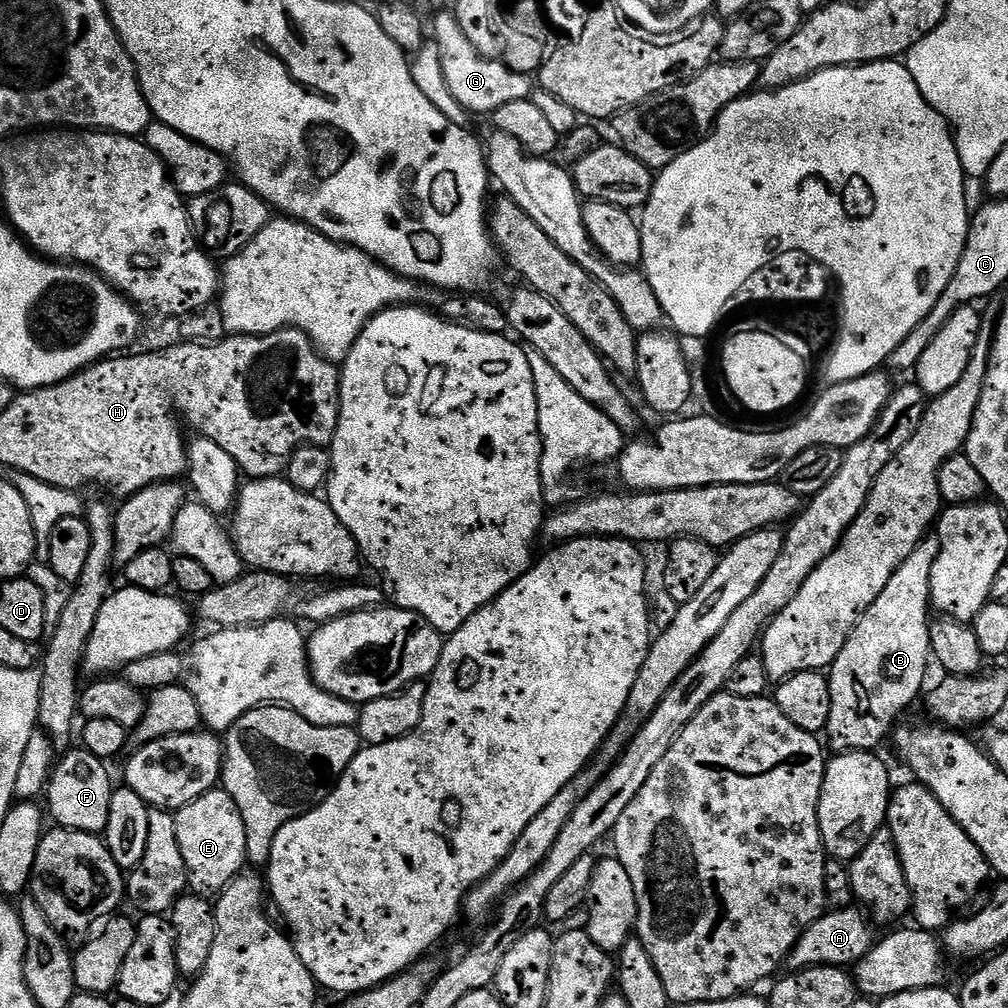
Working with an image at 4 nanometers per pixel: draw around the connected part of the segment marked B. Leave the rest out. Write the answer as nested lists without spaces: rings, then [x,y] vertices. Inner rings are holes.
[[[934,534],[924,536],[918,542],[918,546],[914,546],[914,550],[910,553],[910,558],[906,558],[906,562],[902,562],[902,566],[898,566],[898,570],[894,570],[893,576],[890,577],[890,582],[886,582],[886,590],[882,590],[882,594],[878,594],[878,598],[874,598],[874,602],[868,607],[866,614],[862,614],[862,618],[854,626],[854,630],[850,634],[846,646],[842,646],[838,658],[830,665],[830,671],[827,673],[828,685],[830,686],[830,718],[828,719],[826,729],[826,737],[828,736],[826,744],[833,753],[866,752],[879,749],[880,740],[886,739],[887,736],[889,739],[890,733],[897,723],[895,720],[898,719],[919,696],[921,699],[922,693],[926,688],[924,679],[928,676],[928,660],[930,664],[930,653],[932,650],[932,643],[930,642],[930,615],[928,616],[932,602],[932,595],[930,594],[930,570],[934,570],[934,561],[938,558],[939,553],[940,539]]]

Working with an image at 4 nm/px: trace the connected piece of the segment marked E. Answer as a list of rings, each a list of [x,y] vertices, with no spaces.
[[[213,790],[175,809],[174,815],[178,826],[178,846],[182,850],[182,862],[186,862],[191,891],[205,898],[219,896],[248,864],[246,826],[242,826],[242,814],[238,814],[234,798],[230,798],[226,791]]]

